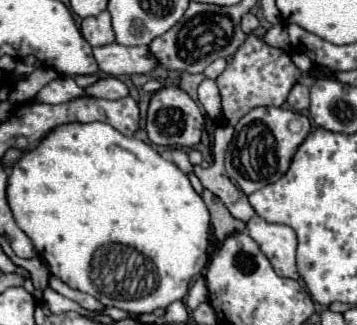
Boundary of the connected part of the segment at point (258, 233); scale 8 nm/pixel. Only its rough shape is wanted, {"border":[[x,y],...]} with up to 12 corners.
{"border":[[255,215],[247,223],[253,241],[277,275],[299,279],[297,237],[291,227]]}

